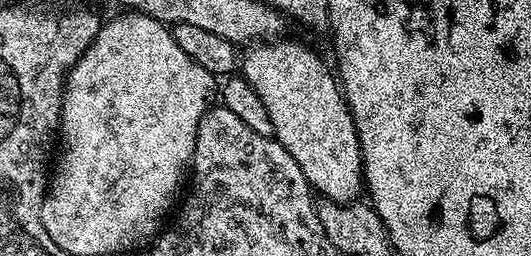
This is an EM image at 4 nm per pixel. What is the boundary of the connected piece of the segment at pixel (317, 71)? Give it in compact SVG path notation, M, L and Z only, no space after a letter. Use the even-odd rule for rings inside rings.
M288 38L255 42L241 56L241 75L265 102L275 139L301 166L307 183L322 199L350 204L364 191L359 135L343 89L327 64L311 48Z

